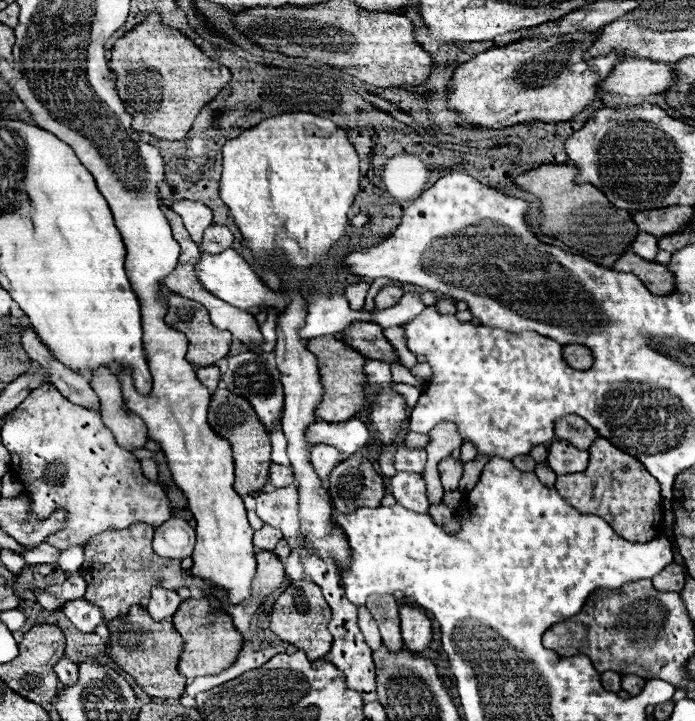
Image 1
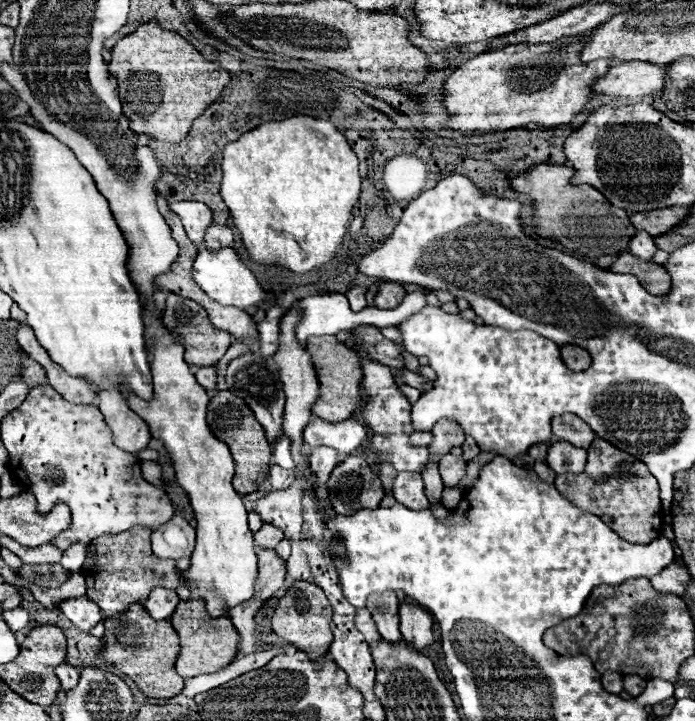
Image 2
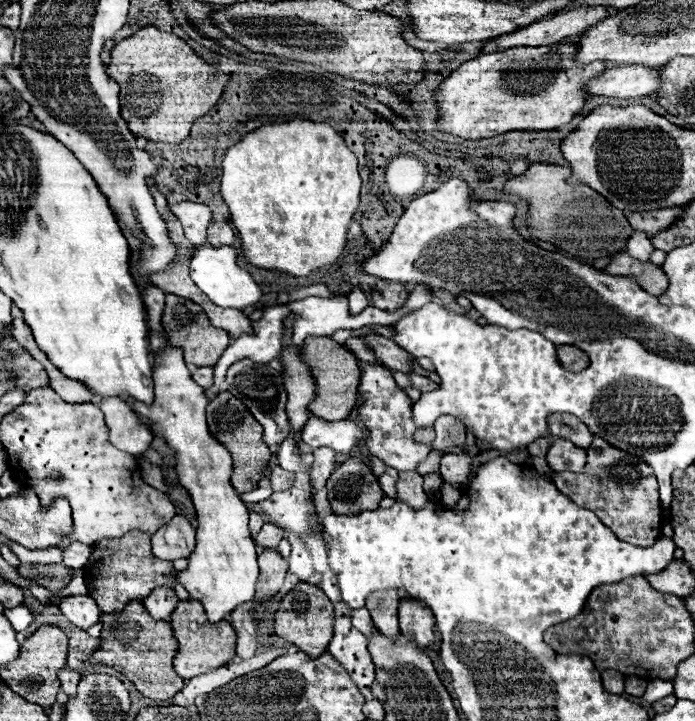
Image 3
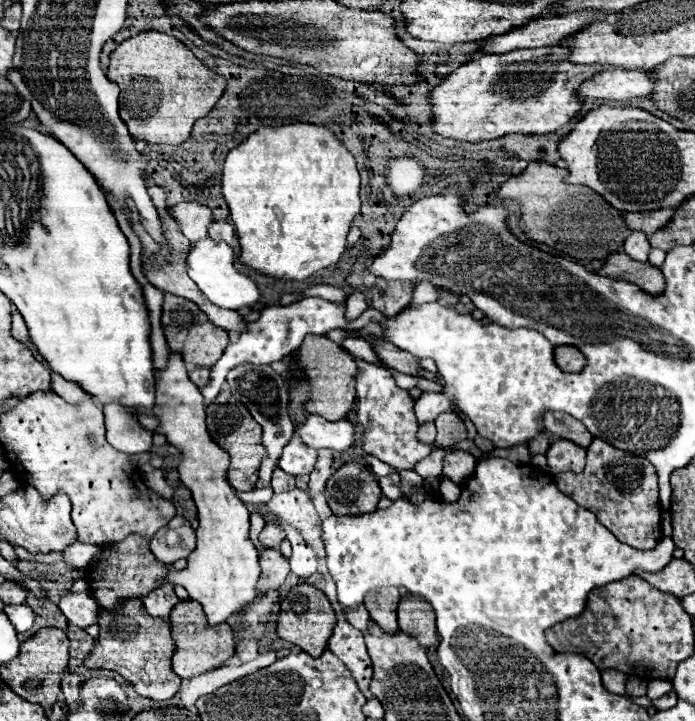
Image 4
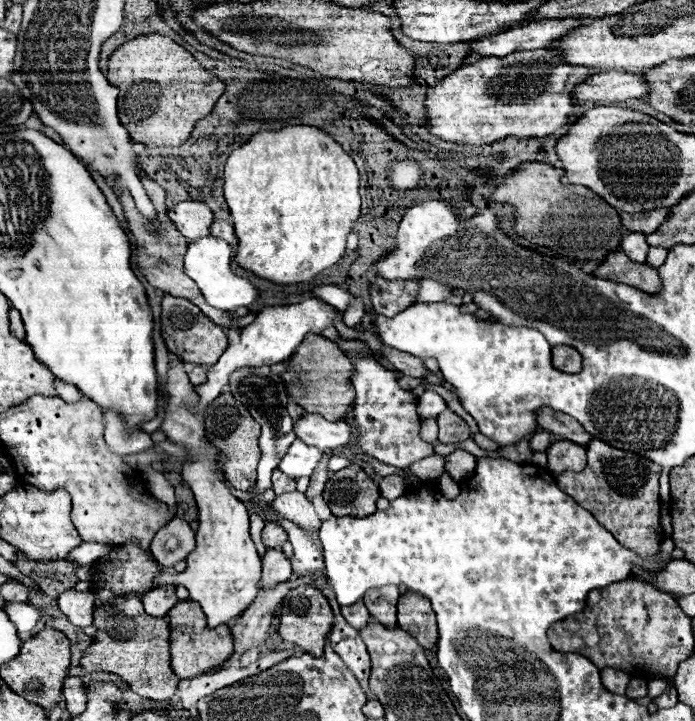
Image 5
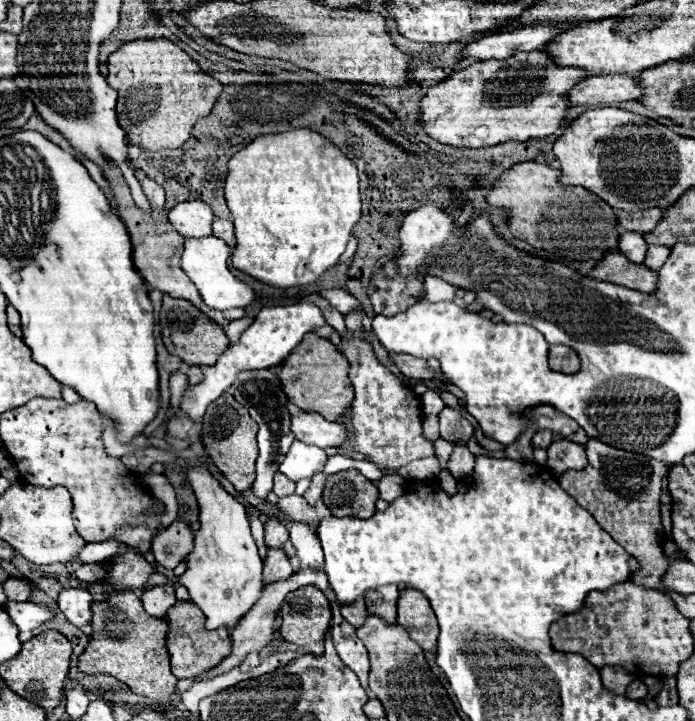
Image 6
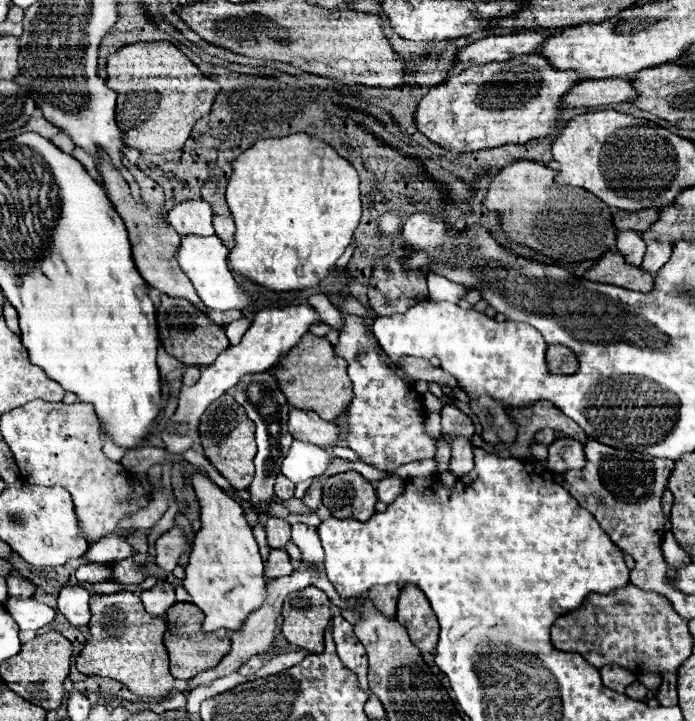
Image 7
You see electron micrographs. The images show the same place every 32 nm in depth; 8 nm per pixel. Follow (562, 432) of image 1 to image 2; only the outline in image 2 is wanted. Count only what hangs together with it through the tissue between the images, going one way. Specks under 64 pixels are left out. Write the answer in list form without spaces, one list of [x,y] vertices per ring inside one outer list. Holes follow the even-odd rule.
[[[556,416],[552,420],[552,432],[556,438],[566,440],[576,448],[590,448],[592,440],[596,438],[590,426],[578,416]]]

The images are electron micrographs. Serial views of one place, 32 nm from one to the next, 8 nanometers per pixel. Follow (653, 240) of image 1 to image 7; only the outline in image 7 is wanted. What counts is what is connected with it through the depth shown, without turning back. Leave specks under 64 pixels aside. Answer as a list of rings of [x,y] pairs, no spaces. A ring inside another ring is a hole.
[[[634,230],[620,232],[616,238],[616,246],[628,264],[634,264],[634,266],[642,264],[642,258],[646,252],[646,242],[640,238],[638,232],[634,232]]]

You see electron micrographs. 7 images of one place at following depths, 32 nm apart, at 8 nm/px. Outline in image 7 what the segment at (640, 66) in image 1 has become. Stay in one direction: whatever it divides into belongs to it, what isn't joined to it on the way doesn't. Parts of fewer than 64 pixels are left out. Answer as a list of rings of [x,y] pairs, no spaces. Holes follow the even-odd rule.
[[[602,78],[576,84],[566,96],[562,96],[564,108],[598,106],[612,102],[632,102],[638,96],[632,80],[626,78]]]

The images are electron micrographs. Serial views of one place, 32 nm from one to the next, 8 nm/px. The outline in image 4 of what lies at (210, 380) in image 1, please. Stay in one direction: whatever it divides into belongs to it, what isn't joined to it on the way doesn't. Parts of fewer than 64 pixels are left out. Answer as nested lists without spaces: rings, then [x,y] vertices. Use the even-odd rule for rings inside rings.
[[[196,366],[192,372],[190,372],[190,380],[198,386],[204,386],[210,382],[210,368],[202,368],[202,366]]]

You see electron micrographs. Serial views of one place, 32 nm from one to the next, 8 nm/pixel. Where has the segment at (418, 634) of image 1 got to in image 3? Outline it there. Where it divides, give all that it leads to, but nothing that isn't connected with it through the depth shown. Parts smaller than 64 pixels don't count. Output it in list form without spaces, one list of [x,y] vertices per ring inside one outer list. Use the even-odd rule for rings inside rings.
[[[402,600],[400,602],[400,632],[416,642],[420,648],[430,646],[436,638],[434,638],[434,616],[432,612],[418,604],[418,600]]]

